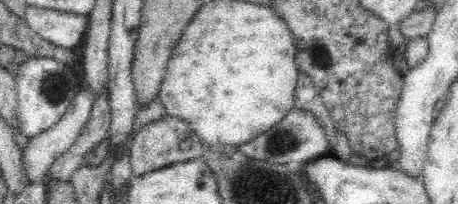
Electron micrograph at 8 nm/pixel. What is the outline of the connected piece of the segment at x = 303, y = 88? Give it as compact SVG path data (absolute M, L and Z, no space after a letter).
M300 73L298 75L295 96L296 105L299 108L308 109L314 113L314 117L320 121L322 129L326 129L326 136L328 137L328 143L330 143L330 153L333 155L335 153L336 125L329 110L325 107L318 89L314 86L312 77L307 73Z

